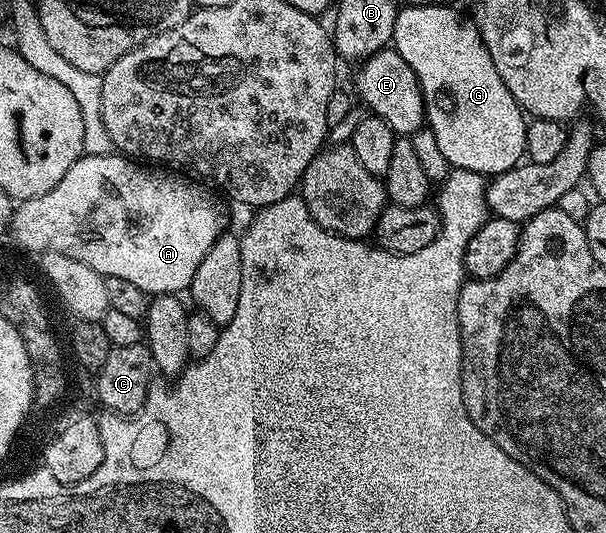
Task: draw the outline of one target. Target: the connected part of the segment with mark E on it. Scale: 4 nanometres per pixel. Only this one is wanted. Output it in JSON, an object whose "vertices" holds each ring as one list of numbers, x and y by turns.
{"vertices":[[392,47,381,49,375,55,371,55,366,61,360,62,357,73,357,93,360,104,372,116,383,119,383,123,387,123,387,127,391,127,393,132,398,135,412,135,426,124,425,120,425,96,421,94,421,84,419,79,415,79,415,71,411,71,411,67,407,67,407,59,403,59,403,55,399,55,397,50]]}

